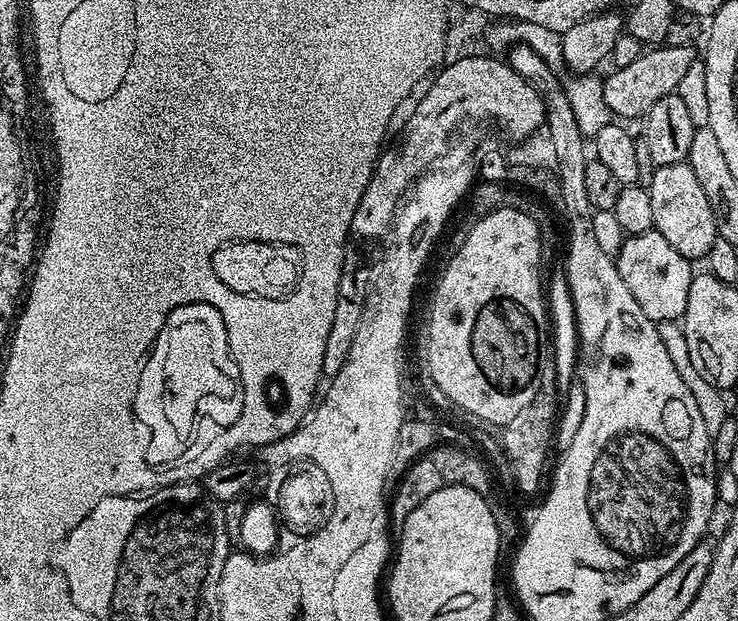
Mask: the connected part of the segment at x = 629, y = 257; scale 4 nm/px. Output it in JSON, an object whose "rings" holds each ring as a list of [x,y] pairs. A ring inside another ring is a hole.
{"rings":[[[655,230],[637,236],[628,236],[620,251],[614,256],[618,274],[626,282],[634,302],[642,306],[642,314],[657,322],[676,322],[686,310],[686,298],[690,298],[690,282],[694,275],[693,261],[687,260],[662,234]]]}

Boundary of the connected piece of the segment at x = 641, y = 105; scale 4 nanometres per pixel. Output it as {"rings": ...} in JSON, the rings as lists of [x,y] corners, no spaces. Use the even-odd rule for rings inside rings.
{"rings":[[[665,43],[663,46],[652,46],[647,50],[641,51],[639,58],[635,62],[630,62],[630,66],[622,66],[612,70],[612,73],[608,77],[604,76],[602,83],[604,88],[605,104],[609,108],[611,115],[616,118],[624,118],[620,116],[637,116],[637,118],[643,117],[650,110],[650,106],[654,106],[654,102],[658,102],[658,98],[666,98],[667,96],[673,95],[678,86],[678,82],[682,82],[682,78],[686,75],[686,70],[698,59],[698,52],[695,52],[695,47],[692,44],[670,44]]]}

